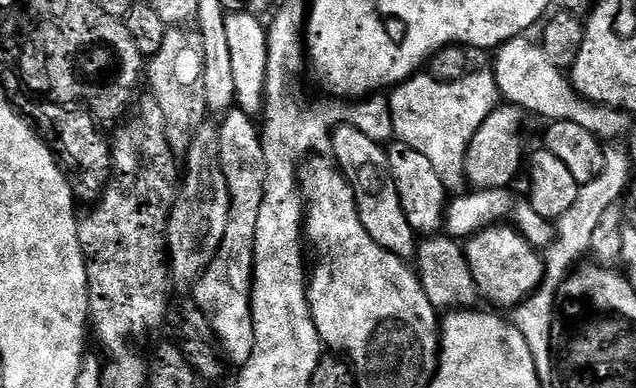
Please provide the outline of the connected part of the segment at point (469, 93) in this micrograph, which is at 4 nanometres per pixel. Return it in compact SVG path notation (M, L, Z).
M474 70L452 83L440 82L428 72L421 72L397 85L389 96L388 118L393 123L394 136L428 158L447 193L461 193L466 186L466 158L471 140L502 100L493 71Z

